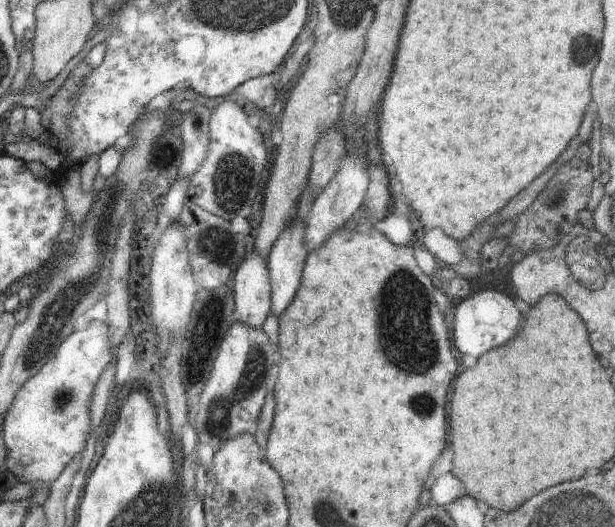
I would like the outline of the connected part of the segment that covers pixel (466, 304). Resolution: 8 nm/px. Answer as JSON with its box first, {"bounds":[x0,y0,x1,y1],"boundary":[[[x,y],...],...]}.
{"bounds":[453,289,523,358],"boundary":[[[495,289],[479,290],[469,297],[453,302],[453,305],[454,346],[461,354],[469,354],[473,358],[479,358],[487,350],[511,340],[522,324],[523,314],[515,307],[512,298]]]}

